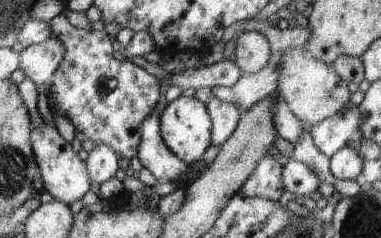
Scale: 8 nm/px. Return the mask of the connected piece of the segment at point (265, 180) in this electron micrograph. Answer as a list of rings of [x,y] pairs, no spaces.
[[[274,153],[271,158],[259,163],[251,178],[239,191],[241,195],[248,197],[263,197],[274,201],[283,196],[283,169],[274,159]]]

